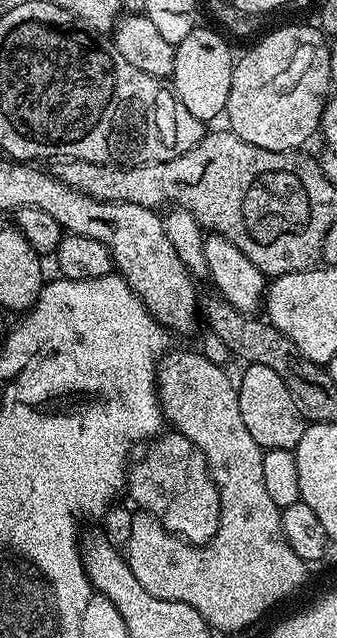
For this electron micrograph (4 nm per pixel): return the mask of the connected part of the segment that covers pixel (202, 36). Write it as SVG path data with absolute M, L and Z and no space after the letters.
M198 26L176 44L175 70L171 87L179 102L187 106L187 114L195 114L202 122L220 117L227 106L227 94L231 94L231 74L235 63L235 52L229 49L226 37L209 26Z

